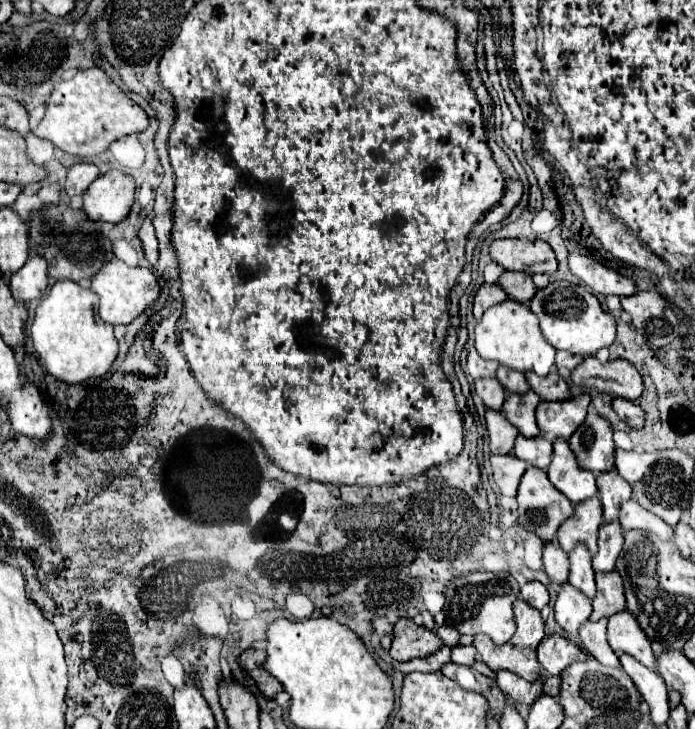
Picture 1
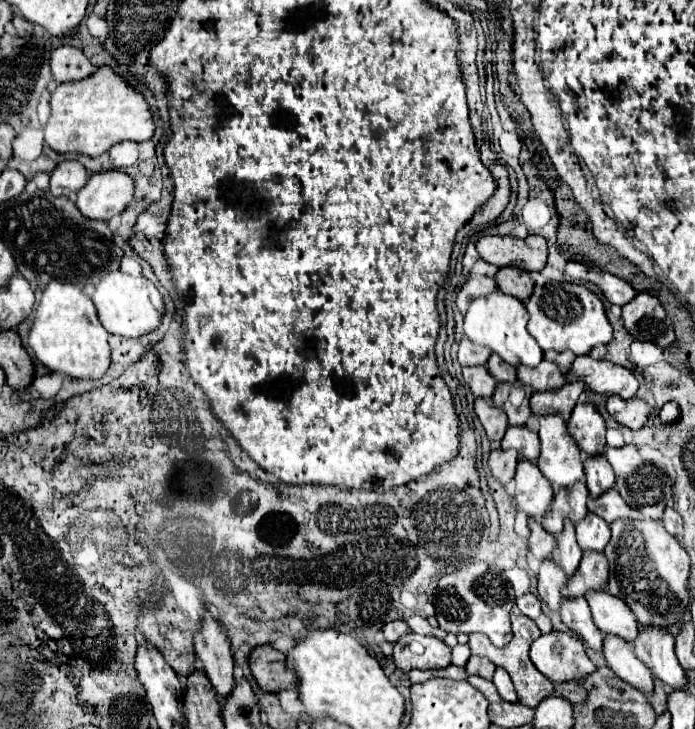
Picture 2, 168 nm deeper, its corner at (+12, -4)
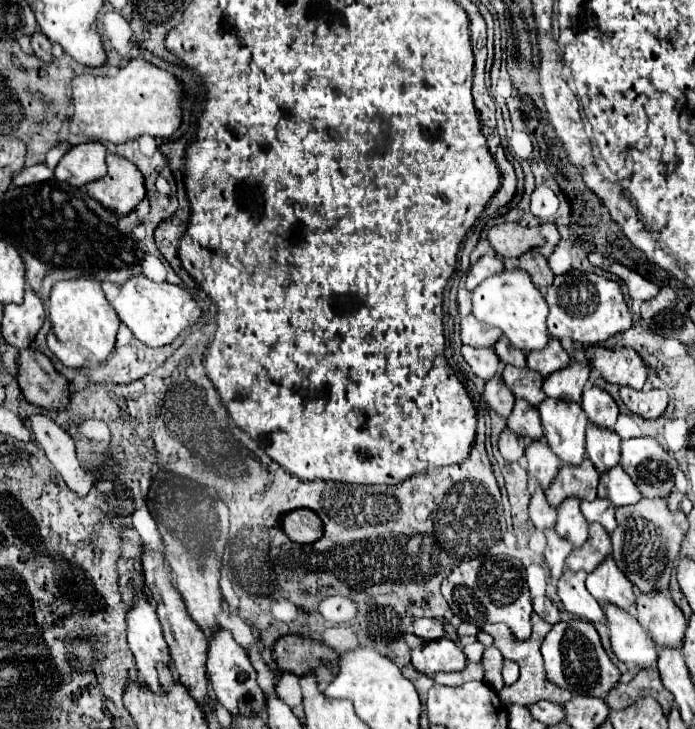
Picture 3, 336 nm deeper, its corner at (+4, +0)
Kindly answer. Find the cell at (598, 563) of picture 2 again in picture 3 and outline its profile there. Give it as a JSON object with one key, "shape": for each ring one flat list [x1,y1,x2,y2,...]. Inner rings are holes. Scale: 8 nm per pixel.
{"shape":[[590,524,588,540,580,548,574,548,570,552,566,566,570,570,592,572,604,560,604,556,608,556,610,552,612,552,610,534,604,532,604,528,600,528,600,524]]}

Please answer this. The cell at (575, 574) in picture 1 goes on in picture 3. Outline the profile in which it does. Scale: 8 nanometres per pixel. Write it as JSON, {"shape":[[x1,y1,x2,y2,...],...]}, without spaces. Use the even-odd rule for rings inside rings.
{"shape":[[572,496,572,500,564,500,558,508,558,520,556,520,556,532,570,540,576,548,582,546,588,538,588,522,584,520,580,512,580,500]]}

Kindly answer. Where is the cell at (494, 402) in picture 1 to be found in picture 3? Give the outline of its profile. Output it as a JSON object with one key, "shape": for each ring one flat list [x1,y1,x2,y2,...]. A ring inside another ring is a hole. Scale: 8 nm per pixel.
{"shape":[[462,346,462,356,470,364,472,372,482,380,490,380,500,370,500,360,492,348,468,348]]}

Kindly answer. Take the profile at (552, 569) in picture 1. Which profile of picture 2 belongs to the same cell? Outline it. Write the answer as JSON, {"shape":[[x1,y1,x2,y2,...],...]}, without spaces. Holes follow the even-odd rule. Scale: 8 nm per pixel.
{"shape":[[528,518,528,526,530,526,530,552,538,562,548,560,552,556,552,550,556,548,556,540,548,532,544,532,540,522]]}

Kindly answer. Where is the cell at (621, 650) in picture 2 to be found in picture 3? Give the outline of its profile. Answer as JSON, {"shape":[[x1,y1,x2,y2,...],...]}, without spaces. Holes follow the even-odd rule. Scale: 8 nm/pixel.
{"shape":[[604,604,604,614,608,618,612,652,618,660,648,668,658,658,658,646,652,636,648,636,648,630,644,630,632,614,614,608,614,604]]}

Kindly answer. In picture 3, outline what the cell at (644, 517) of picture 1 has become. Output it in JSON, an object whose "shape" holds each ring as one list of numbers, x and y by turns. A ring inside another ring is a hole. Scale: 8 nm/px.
{"shape":[[620,464,616,468,612,468,612,472,602,472,600,474,598,496,604,498,604,494,608,494,608,498,612,500,612,504,616,508,636,504,642,498,640,490,632,482,632,478,624,472,624,468,620,468]]}

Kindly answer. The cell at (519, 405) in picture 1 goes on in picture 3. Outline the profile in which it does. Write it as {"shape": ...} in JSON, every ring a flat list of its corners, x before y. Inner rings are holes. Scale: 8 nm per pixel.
{"shape":[[510,364,502,372,504,382,516,398,528,400,532,406,538,406,546,396,542,394,542,376,530,368,512,368]]}

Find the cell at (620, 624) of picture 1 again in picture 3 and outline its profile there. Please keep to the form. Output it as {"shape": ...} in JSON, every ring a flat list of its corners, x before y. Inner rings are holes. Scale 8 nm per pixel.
{"shape":[[612,556,604,558,604,564,598,564,586,580,588,592,604,606,604,602,612,602,618,608,632,612,636,604,636,594,632,582,620,572]]}

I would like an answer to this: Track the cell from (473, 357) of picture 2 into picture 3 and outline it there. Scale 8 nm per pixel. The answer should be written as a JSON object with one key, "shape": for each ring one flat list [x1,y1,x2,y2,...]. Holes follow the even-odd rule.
{"shape":[[470,314,466,318,462,318,462,344,470,344,470,346,486,346,492,348,496,344,496,340,500,338,500,330,488,326,488,324,480,324,476,318,472,318]]}

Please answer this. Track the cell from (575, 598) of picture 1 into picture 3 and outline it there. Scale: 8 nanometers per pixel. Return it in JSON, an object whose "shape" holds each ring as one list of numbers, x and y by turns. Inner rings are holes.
{"shape":[[550,528,544,534,546,534,546,540,548,540,546,550,544,550,544,558,548,562,552,576,560,578,562,570,564,570,564,560,572,552,572,544,568,544,568,540,562,540,562,536,558,536,558,532,554,528]]}

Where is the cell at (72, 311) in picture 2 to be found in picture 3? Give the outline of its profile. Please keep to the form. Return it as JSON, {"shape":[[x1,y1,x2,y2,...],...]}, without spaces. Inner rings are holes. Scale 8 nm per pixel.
{"shape":[[88,278,60,280,52,286,48,300,48,316,52,330,48,334,48,348,68,368,92,368,102,364,114,348,120,318,106,300,102,284]]}

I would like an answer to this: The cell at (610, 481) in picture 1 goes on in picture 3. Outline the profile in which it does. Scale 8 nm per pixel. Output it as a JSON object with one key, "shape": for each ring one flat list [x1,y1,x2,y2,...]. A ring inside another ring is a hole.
{"shape":[[588,422,586,452,596,470,606,472,620,462,620,436,616,432,608,432,608,428,596,428,596,424]]}

